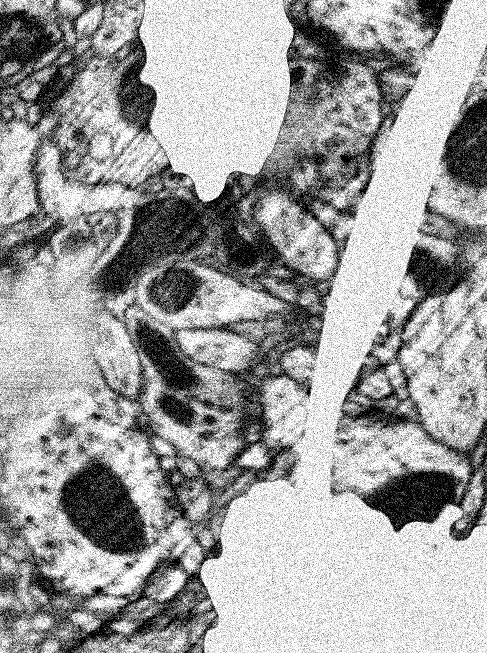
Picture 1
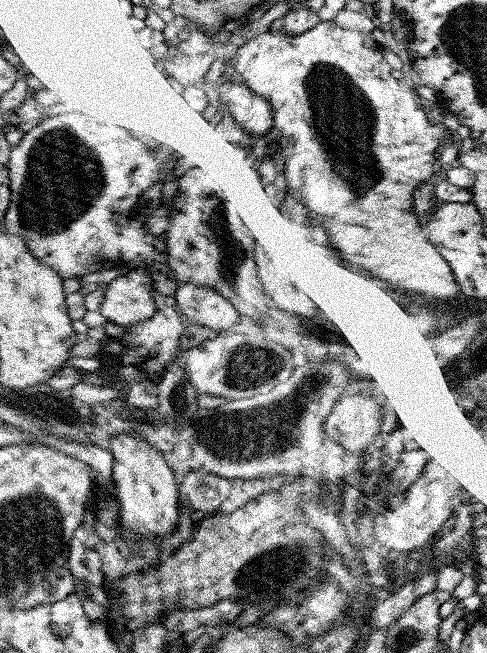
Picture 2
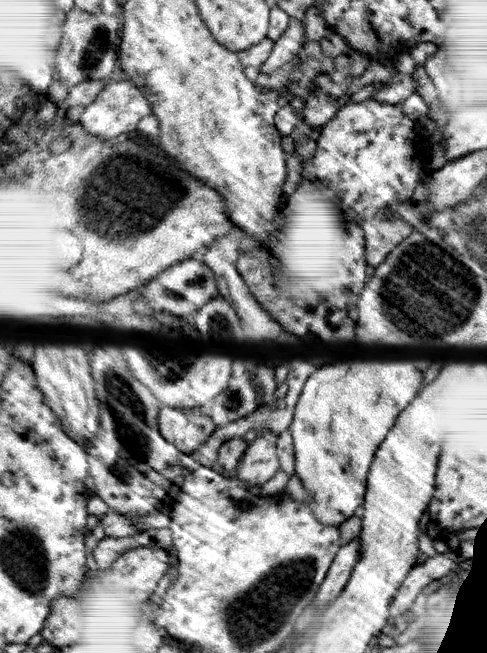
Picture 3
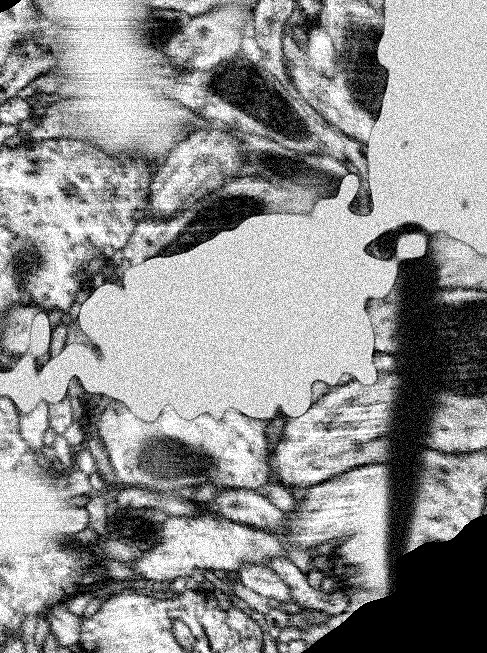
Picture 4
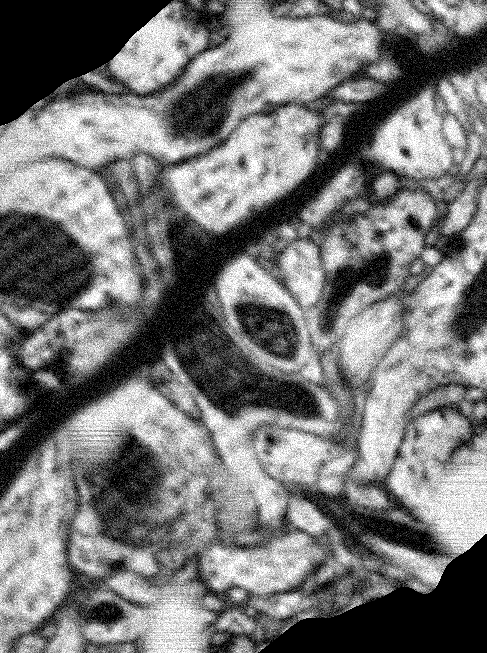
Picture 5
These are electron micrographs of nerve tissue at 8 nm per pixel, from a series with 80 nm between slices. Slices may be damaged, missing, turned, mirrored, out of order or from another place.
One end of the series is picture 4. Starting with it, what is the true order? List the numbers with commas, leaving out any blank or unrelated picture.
4, 3, 1, 5, 2

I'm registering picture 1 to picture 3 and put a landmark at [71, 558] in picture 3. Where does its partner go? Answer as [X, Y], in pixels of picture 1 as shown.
[154, 504]

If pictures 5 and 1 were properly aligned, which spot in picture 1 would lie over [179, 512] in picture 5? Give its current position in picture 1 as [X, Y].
[111, 111]

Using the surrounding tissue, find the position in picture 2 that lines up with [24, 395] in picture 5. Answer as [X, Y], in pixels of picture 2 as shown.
[116, 635]

